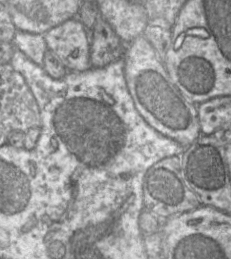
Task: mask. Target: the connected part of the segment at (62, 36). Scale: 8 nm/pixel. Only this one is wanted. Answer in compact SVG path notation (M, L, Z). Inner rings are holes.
M78 18L48 30L43 35L47 48L52 51L68 71L83 72L90 64L90 31Z

